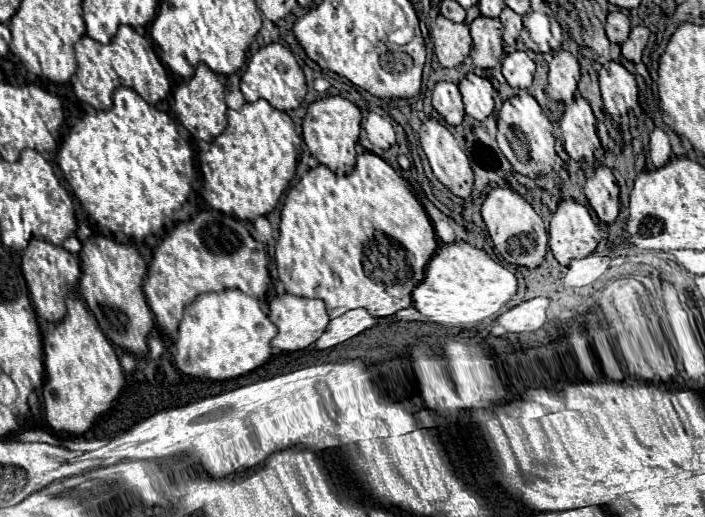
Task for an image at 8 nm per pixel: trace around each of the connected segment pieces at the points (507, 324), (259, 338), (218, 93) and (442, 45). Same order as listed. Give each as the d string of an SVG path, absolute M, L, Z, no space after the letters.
M532 298L528 302L522 302L506 310L498 318L498 324L502 324L506 332L534 332L544 326L548 304L548 298Z
M240 290L200 294L186 310L176 340L176 366L188 376L228 380L244 376L266 364L272 354L270 340L278 334L260 302Z
M198 64L196 74L173 90L173 98L172 112L196 140L214 142L214 138L218 138L224 132L224 128L226 128L226 110L228 110L226 100L224 100L224 86L206 64Z
M444 16L436 18L436 28L432 30L434 54L438 62L446 68L454 68L464 62L470 54L472 38L468 24L454 24Z

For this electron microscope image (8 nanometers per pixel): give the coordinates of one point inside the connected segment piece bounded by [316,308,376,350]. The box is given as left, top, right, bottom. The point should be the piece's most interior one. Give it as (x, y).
(340, 329)

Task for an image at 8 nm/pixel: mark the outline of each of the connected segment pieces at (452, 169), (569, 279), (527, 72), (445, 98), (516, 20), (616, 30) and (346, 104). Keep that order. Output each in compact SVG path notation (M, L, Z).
M424 120L420 128L420 146L434 170L434 176L456 196L468 198L474 174L464 148L452 132L438 120Z
M590 254L586 258L572 260L568 266L564 284L566 286L588 286L594 280L598 280L608 270L608 266L610 266L610 258L598 256L598 254Z
M512 52L502 62L502 74L512 88L528 88L532 84L536 64L526 52Z
M438 82L432 92L432 106L438 114L452 126L462 124L464 120L464 102L462 94L456 84L452 82Z
M504 8L500 14L500 22L506 28L506 36L514 36L518 40L518 34L522 30L522 16L518 16L514 10Z
M614 10L608 14L608 22L606 22L606 36L610 42L614 44L622 44L628 40L630 34L630 20L626 14L622 14L620 10Z
M328 96L316 100L308 106L304 124L302 124L302 138L310 148L310 154L324 166L328 166L334 174L346 176L354 170L356 164L356 144L360 138L360 120L362 114L356 104L342 96Z

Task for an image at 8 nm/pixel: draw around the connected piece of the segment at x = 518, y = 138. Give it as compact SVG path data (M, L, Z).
M520 92L518 96L508 98L498 112L498 146L504 156L510 160L516 172L526 174L530 178L544 176L552 172L556 152L554 152L554 136L552 122L540 108L540 104L528 92Z

